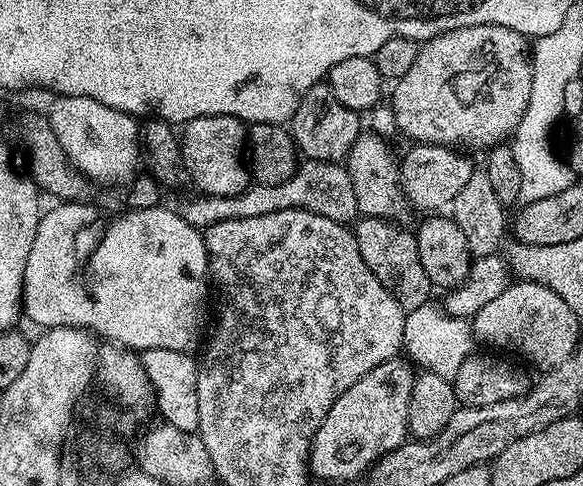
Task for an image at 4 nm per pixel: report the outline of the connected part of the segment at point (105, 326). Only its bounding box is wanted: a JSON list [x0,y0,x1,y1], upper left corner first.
[23,202,211,352]

